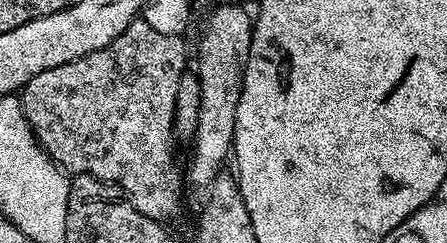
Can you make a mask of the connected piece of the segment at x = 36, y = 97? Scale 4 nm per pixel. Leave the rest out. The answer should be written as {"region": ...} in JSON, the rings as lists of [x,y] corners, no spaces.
{"region":[[[134,20],[109,46],[99,48],[95,52],[71,60],[67,64],[59,64],[59,68],[47,68],[47,72],[39,72],[39,76],[35,76],[29,81],[19,94],[21,107],[25,110],[25,118],[28,119],[29,125],[33,127],[33,132],[37,135],[41,145],[49,151],[49,157],[58,166],[74,175],[89,174],[93,178],[98,178],[101,182],[120,186],[129,201],[136,206],[139,212],[143,212],[143,216],[154,218],[156,222],[160,223],[166,221],[165,214],[176,212],[177,201],[181,198],[181,176],[183,180],[183,174],[182,171],[181,174],[177,171],[177,158],[173,155],[173,146],[175,147],[173,117],[176,112],[176,90],[179,88],[181,75],[187,70],[187,65],[185,65],[185,40],[182,35],[167,35],[157,32],[144,20]]]}

